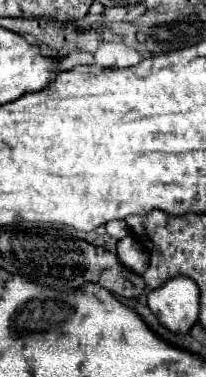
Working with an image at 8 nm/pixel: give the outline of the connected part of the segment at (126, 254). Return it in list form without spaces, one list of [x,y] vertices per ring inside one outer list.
[[[131,235],[123,237],[116,247],[116,254],[119,261],[128,269],[135,271],[137,274],[145,273],[149,267],[149,255],[147,249]]]

